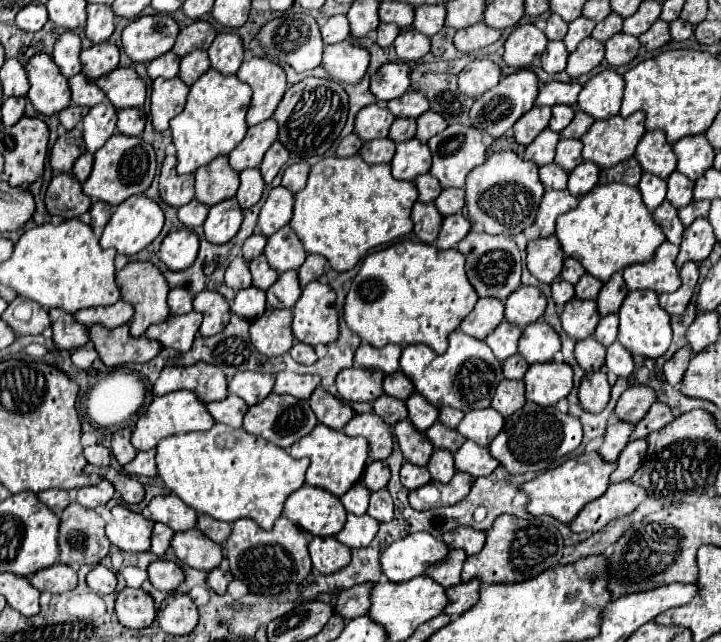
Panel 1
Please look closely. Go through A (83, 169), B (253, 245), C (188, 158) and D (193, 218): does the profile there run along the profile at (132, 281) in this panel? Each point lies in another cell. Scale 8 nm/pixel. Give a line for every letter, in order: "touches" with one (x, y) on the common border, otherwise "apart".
A: apart
B: apart
C: apart
D: apart

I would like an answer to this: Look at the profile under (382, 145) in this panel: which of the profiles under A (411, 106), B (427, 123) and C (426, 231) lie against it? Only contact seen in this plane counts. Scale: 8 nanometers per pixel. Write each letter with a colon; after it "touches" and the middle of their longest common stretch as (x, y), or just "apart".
A: apart
B: apart
C: apart

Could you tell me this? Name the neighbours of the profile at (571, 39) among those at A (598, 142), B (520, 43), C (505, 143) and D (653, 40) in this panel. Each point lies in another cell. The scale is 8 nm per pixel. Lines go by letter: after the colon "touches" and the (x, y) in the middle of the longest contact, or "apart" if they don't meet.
A: apart
B: apart
C: apart
D: apart

